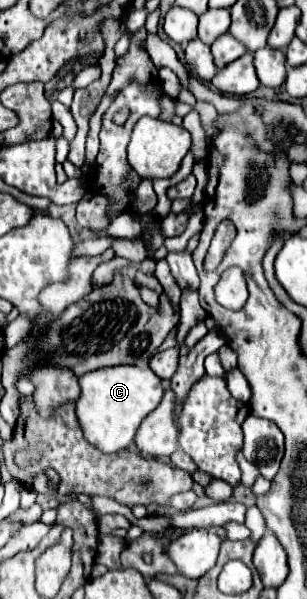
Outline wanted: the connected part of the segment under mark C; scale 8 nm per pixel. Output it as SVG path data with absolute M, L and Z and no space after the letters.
M120 365L96 369L80 377L80 397L76 399L76 417L84 439L104 453L116 453L132 445L142 419L164 397L162 379L150 367Z

